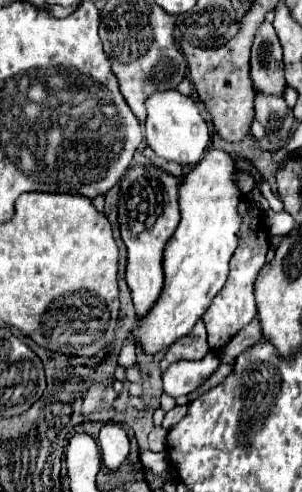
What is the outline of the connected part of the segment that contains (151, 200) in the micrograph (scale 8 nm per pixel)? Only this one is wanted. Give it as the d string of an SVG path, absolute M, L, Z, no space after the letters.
M131 167L121 181L119 197L119 223L121 237L127 245L127 285L133 295L133 305L137 317L155 305L163 289L163 251L171 235L179 225L179 207L177 207L177 185L179 179L165 173L159 167Z

